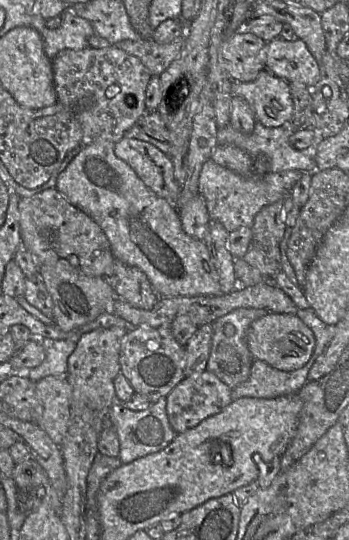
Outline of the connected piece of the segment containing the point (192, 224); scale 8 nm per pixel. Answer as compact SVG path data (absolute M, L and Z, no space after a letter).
M197 194L177 210L185 233L203 241L210 221L204 197Z

